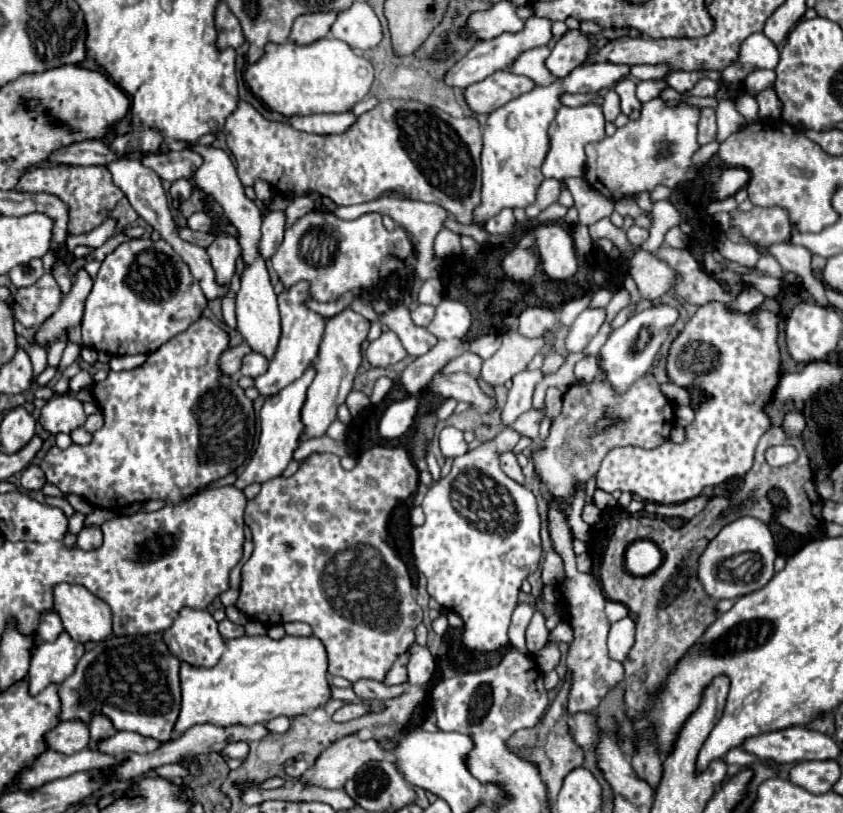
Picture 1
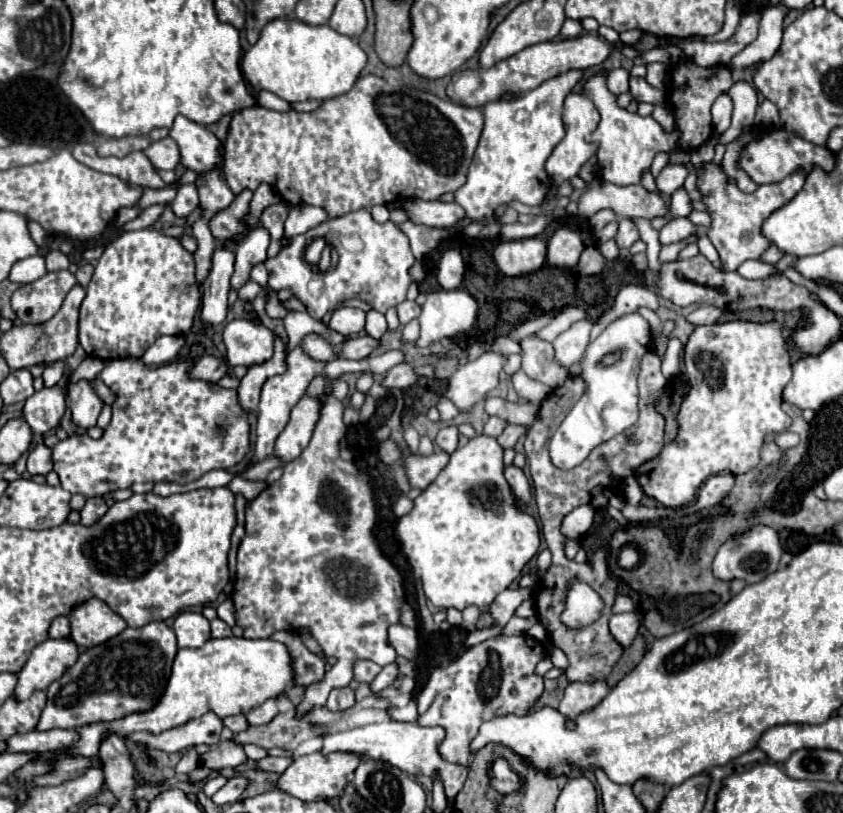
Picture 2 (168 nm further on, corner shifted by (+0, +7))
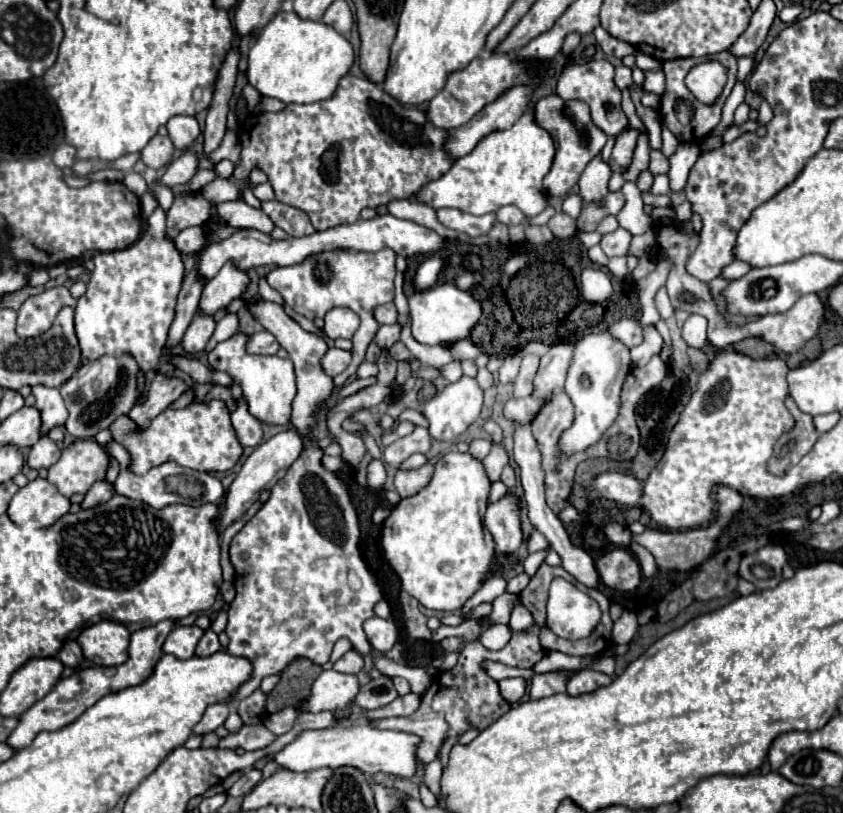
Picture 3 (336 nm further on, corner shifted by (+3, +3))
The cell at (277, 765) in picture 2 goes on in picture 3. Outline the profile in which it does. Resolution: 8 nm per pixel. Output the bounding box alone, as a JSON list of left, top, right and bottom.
[226,769,262,797]

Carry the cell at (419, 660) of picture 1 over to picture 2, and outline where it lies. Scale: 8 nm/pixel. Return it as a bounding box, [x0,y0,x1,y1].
[389,625,419,659]

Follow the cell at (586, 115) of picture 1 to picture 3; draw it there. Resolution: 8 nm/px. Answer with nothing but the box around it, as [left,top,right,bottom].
[534,95,606,197]

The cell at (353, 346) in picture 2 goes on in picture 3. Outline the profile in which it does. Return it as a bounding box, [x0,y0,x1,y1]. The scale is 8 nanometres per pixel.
[322,347,352,377]

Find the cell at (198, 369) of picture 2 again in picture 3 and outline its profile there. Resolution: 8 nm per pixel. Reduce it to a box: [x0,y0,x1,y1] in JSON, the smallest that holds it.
[128,371,188,427]

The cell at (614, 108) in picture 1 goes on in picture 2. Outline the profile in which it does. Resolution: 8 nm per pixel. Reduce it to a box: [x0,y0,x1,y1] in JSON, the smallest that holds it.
[607,69,629,95]

